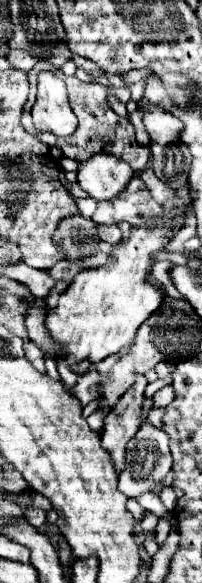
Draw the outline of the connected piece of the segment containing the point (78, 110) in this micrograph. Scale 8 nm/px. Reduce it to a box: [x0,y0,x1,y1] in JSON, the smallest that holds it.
[33,76,151,172]

